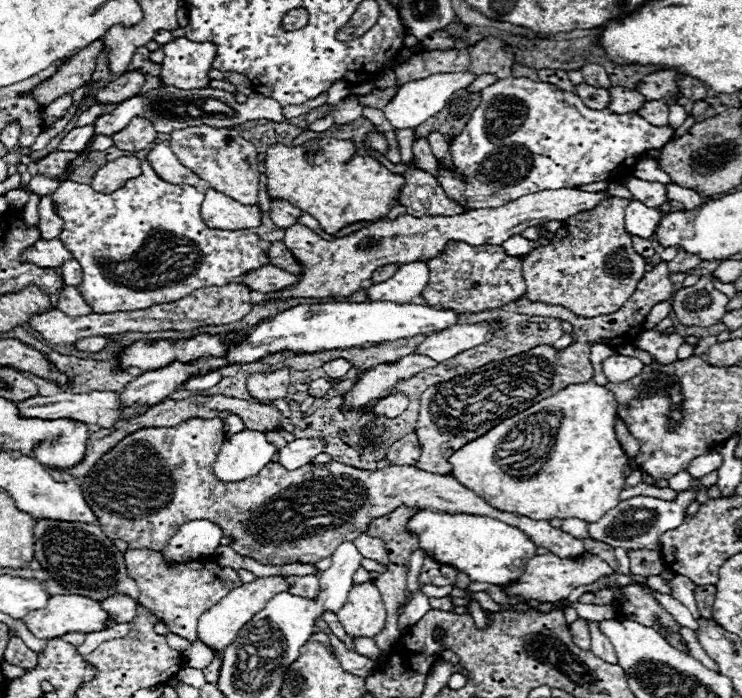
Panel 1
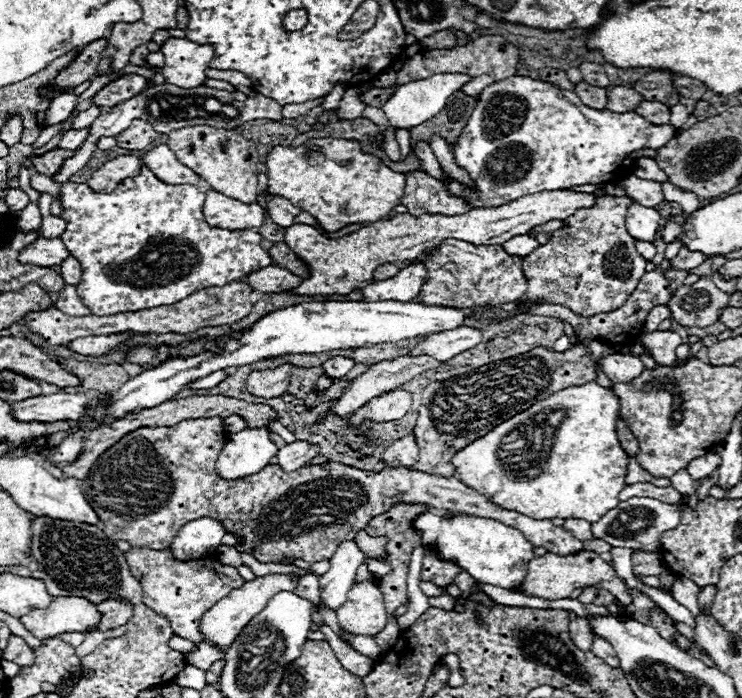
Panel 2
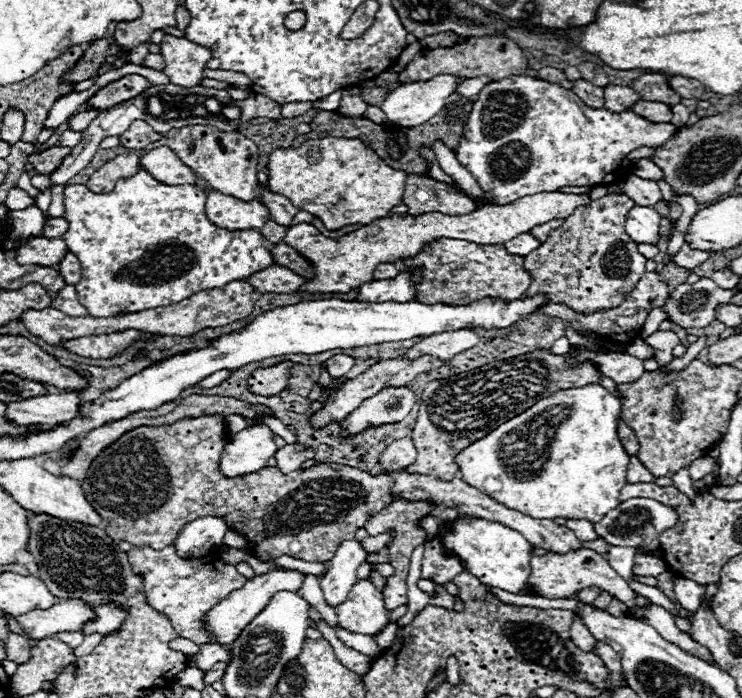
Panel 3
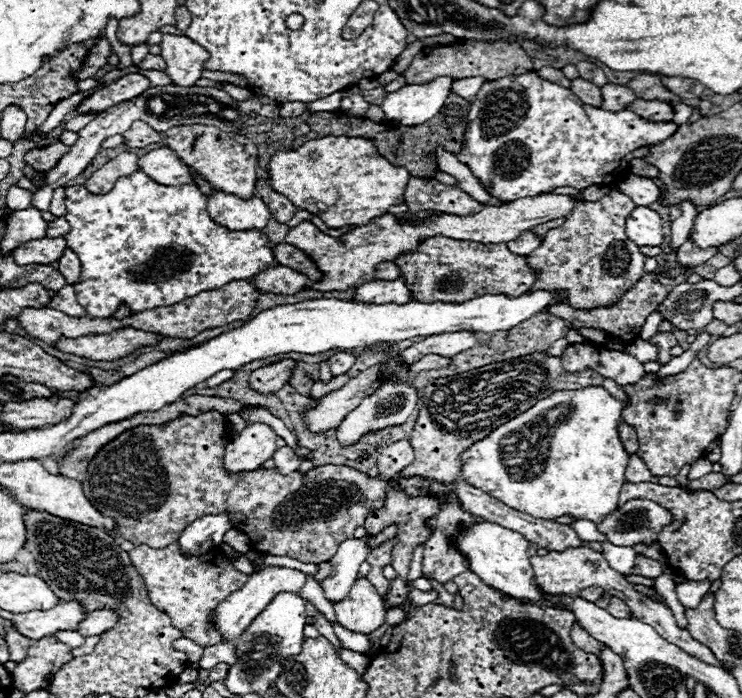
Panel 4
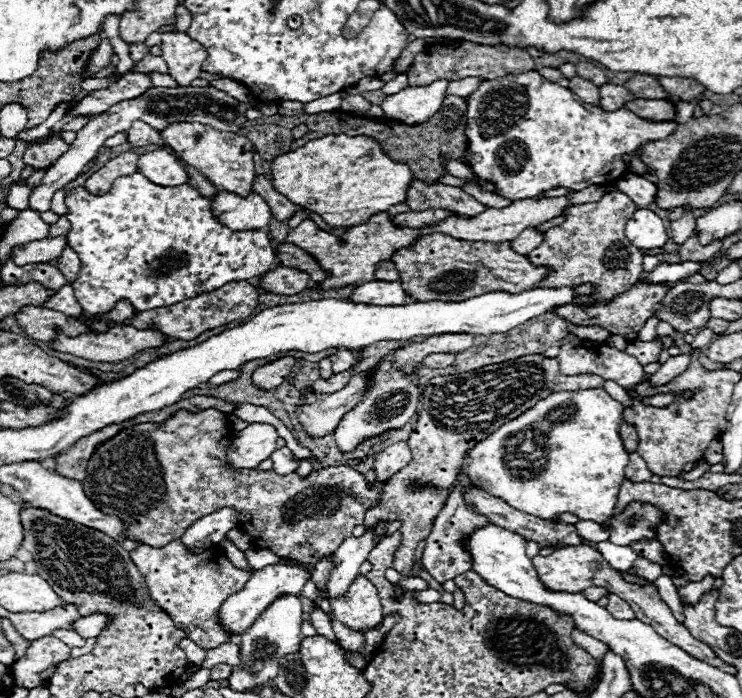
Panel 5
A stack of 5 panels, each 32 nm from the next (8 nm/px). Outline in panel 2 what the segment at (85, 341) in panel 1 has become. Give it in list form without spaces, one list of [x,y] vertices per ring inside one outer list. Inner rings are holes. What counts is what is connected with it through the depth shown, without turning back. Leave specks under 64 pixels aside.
[[[130,332],[124,334],[110,334],[110,336],[86,336],[86,338],[78,338],[72,344],[68,344],[74,352],[78,354],[90,354],[90,356],[100,356],[104,352],[110,352],[114,348],[118,348]]]

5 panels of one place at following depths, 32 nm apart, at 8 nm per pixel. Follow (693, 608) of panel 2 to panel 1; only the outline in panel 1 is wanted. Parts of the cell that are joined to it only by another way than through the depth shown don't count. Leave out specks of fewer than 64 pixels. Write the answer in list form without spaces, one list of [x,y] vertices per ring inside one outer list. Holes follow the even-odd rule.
[[[676,574],[672,580],[670,580],[670,586],[672,586],[672,596],[682,602],[690,612],[692,616],[698,620],[700,618],[700,612],[698,612],[698,606],[696,606],[696,600],[694,600],[694,582],[688,580],[686,576],[682,574]]]

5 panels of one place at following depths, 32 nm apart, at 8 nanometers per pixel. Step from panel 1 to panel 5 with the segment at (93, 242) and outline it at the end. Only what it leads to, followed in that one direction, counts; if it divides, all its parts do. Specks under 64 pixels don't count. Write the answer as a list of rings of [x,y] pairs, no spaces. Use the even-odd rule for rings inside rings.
[[[136,172],[117,178],[112,190],[104,196],[94,196],[82,186],[72,188],[66,192],[66,206],[66,218],[72,224],[72,232],[68,232],[66,242],[82,260],[78,280],[72,284],[72,288],[80,300],[80,306],[90,316],[106,316],[120,300],[128,300],[138,312],[170,306],[184,298],[212,292],[232,280],[238,282],[256,278],[270,270],[276,262],[268,234],[262,230],[232,232],[230,228],[222,226],[210,212],[210,200],[200,196],[200,192],[190,184],[158,186]]]

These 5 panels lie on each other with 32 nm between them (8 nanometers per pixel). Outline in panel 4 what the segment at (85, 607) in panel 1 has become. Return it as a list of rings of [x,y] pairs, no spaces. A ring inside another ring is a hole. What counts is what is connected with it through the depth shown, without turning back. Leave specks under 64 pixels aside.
[[[76,600],[60,602],[56,608],[50,608],[48,612],[26,612],[20,616],[10,616],[20,634],[30,640],[40,640],[44,636],[54,636],[58,630],[76,630],[82,620],[86,620],[90,614],[82,610],[82,604]]]

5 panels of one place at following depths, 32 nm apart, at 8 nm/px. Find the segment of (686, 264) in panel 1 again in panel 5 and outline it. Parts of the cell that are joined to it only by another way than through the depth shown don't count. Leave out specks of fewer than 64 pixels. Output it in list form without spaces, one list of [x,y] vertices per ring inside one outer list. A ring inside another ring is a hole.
[[[692,234],[692,236],[680,246],[678,254],[680,254],[680,262],[684,262],[684,260],[708,260],[708,258],[716,256],[720,250],[722,250],[722,242],[714,242],[714,244],[710,244],[710,246],[700,246],[698,240],[696,240],[696,236]]]

